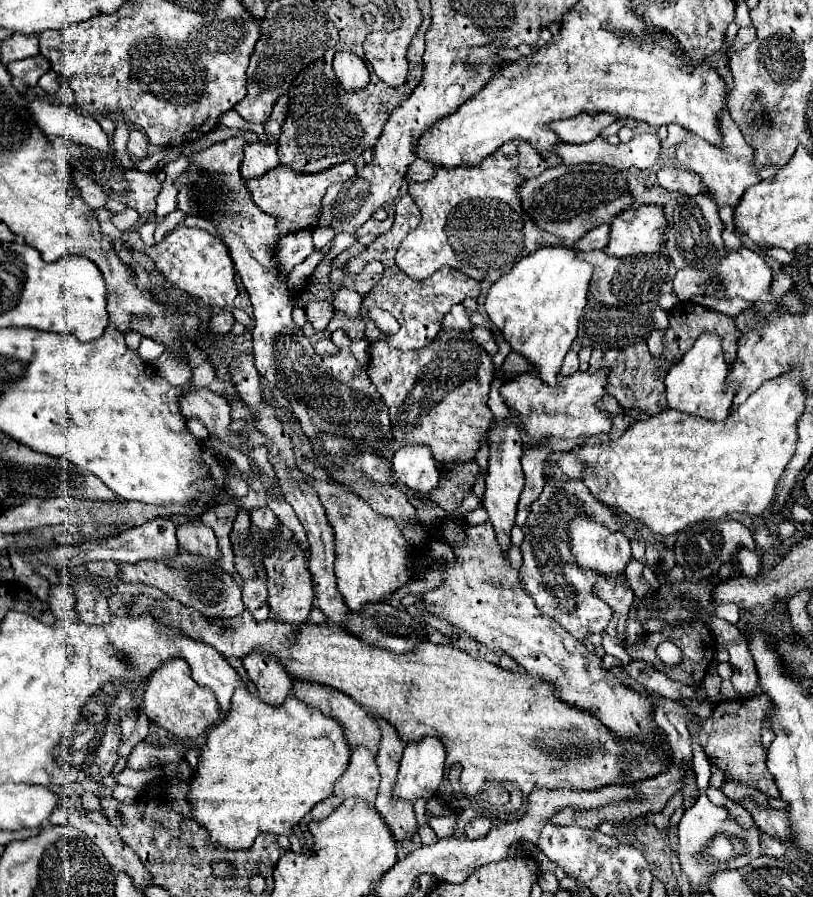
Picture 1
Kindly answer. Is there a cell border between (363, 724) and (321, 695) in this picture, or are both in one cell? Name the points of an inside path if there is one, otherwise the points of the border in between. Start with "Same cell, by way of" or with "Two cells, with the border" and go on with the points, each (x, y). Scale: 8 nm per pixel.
Same cell, by way of (356, 709)

